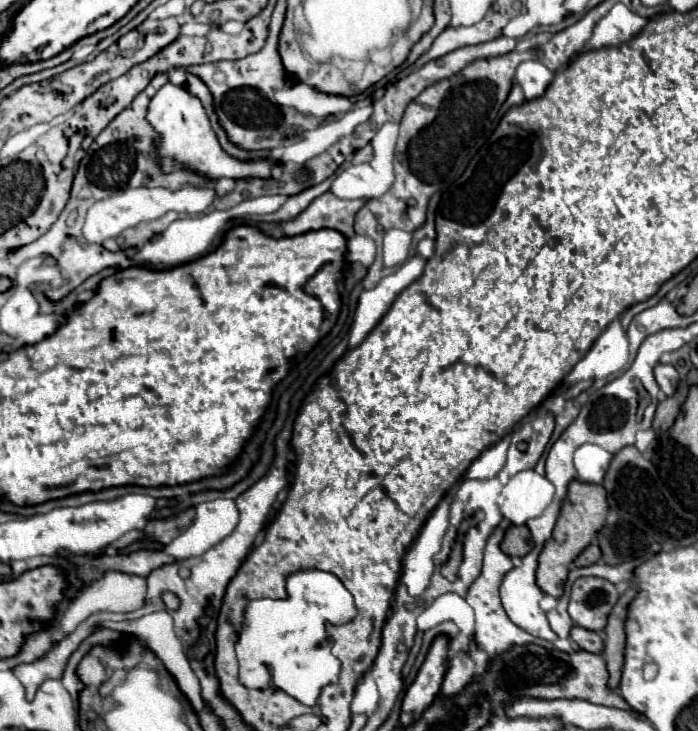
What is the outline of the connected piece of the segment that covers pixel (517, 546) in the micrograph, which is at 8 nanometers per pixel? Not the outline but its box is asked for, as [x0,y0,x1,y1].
[501,525,533,557]

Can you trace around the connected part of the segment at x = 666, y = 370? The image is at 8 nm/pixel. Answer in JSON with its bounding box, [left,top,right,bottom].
[655,365,679,397]

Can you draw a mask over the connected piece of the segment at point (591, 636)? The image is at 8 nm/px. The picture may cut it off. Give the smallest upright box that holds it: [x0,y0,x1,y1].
[571,627,603,653]

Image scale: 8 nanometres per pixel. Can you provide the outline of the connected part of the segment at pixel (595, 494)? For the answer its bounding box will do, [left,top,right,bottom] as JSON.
[537,481,609,597]

